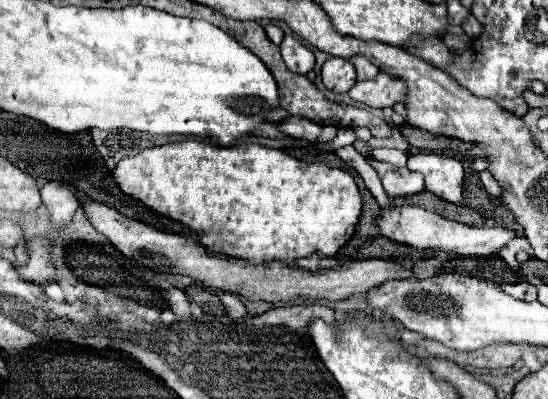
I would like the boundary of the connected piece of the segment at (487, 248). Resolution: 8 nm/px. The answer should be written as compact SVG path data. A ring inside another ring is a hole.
M401 206L401 208L385 210L385 212L381 212L377 224L379 224L383 236L387 236L399 244L407 244L413 248L437 248L437 250L453 252L457 256L493 256L503 246L507 246L509 240L515 238L515 230L509 230L503 226L493 226L493 228L467 226L467 224L447 220L447 218L443 218L435 212L423 210L419 206Z

